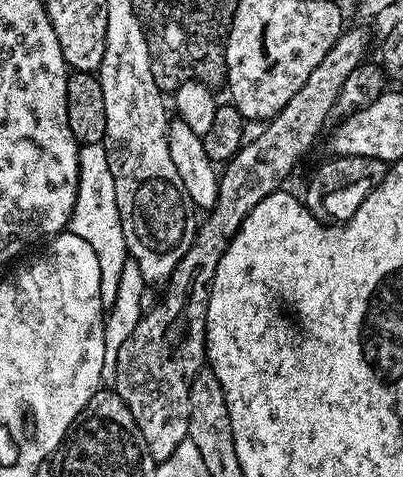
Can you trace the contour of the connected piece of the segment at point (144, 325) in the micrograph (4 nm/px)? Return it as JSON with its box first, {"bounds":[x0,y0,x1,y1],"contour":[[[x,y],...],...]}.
{"bounds":[113,24,371,461],"contour":[[[358,24],[353,28],[344,29],[333,50],[329,50],[325,58],[316,66],[305,85],[289,102],[268,121],[264,133],[254,142],[244,144],[232,160],[226,161],[224,170],[219,177],[219,193],[215,207],[206,213],[207,221],[198,225],[195,241],[185,250],[185,258],[177,262],[173,274],[165,282],[162,289],[163,301],[155,304],[144,311],[143,316],[137,323],[137,328],[130,334],[128,341],[121,346],[117,357],[116,380],[113,391],[129,406],[145,442],[149,446],[149,454],[154,460],[161,461],[169,458],[173,450],[182,440],[191,435],[189,422],[191,421],[191,387],[193,378],[205,366],[207,358],[207,311],[211,301],[211,289],[215,283],[215,275],[219,269],[221,258],[225,254],[228,244],[239,235],[241,229],[246,225],[247,215],[269,194],[280,191],[287,180],[287,175],[295,168],[295,163],[310,150],[318,138],[328,116],[334,113],[337,98],[340,96],[341,87],[346,78],[361,63],[366,61],[366,56],[371,44],[371,36],[364,25]]]}

